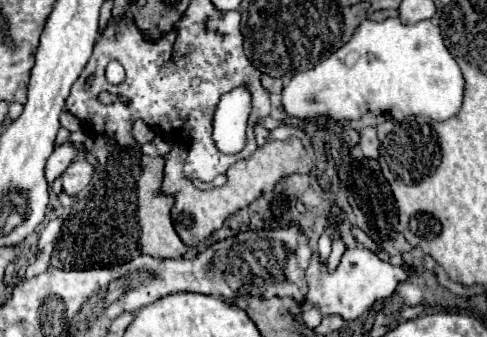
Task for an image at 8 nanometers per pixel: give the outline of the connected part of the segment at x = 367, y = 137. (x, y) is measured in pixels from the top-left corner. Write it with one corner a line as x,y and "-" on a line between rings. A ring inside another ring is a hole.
364,128
360,136
360,150
366,158
378,158
380,154
380,140
376,138
376,128

